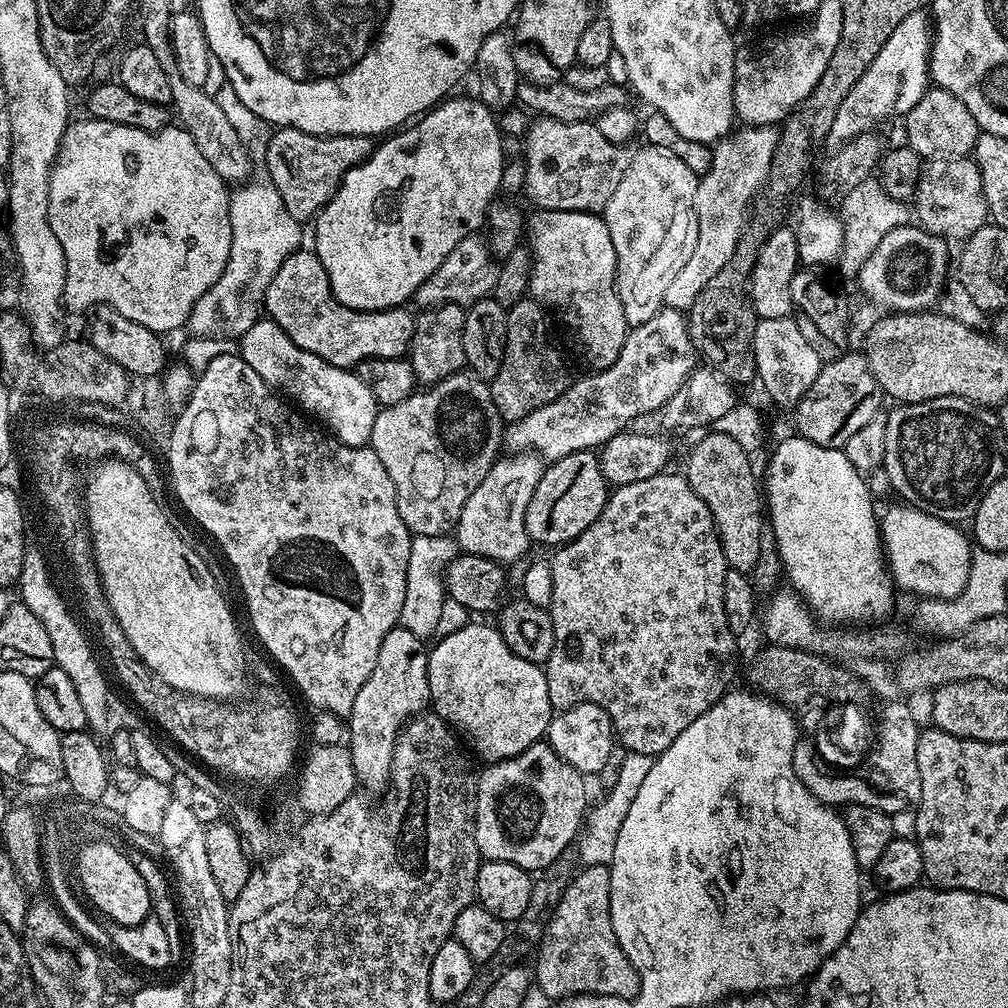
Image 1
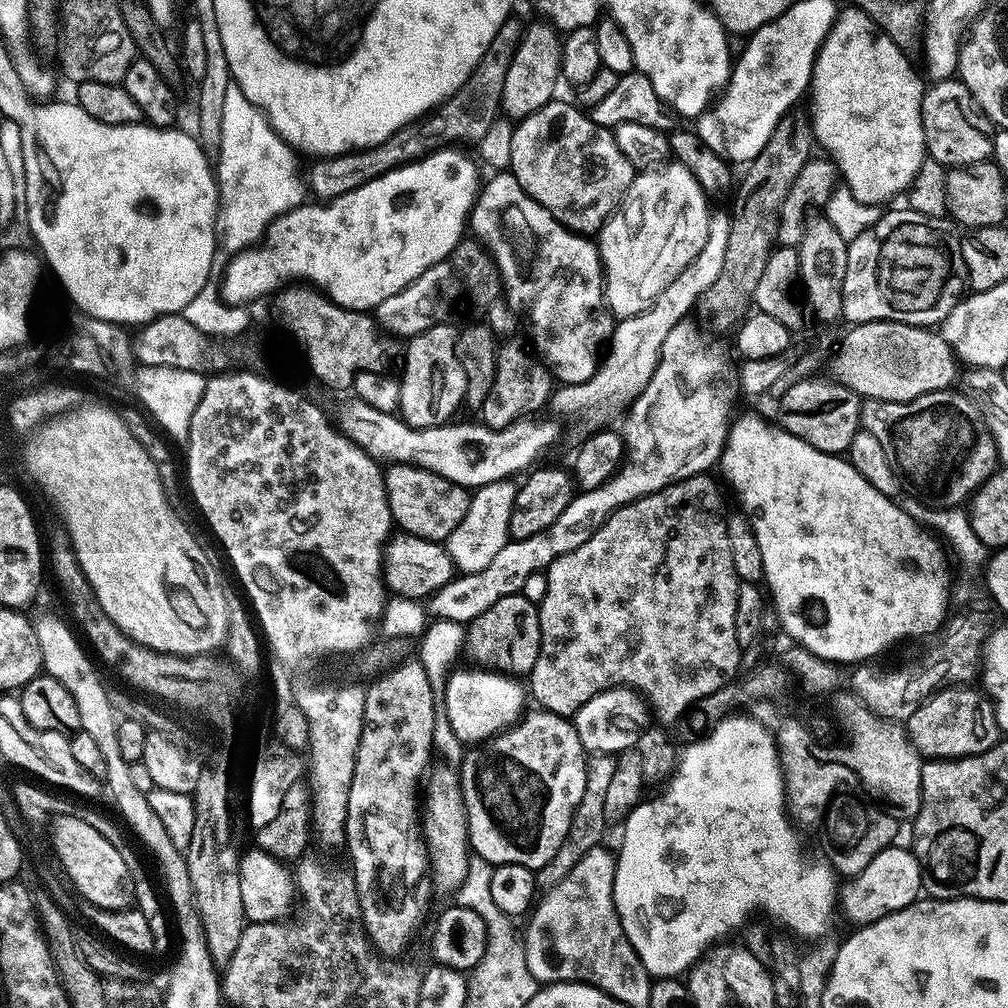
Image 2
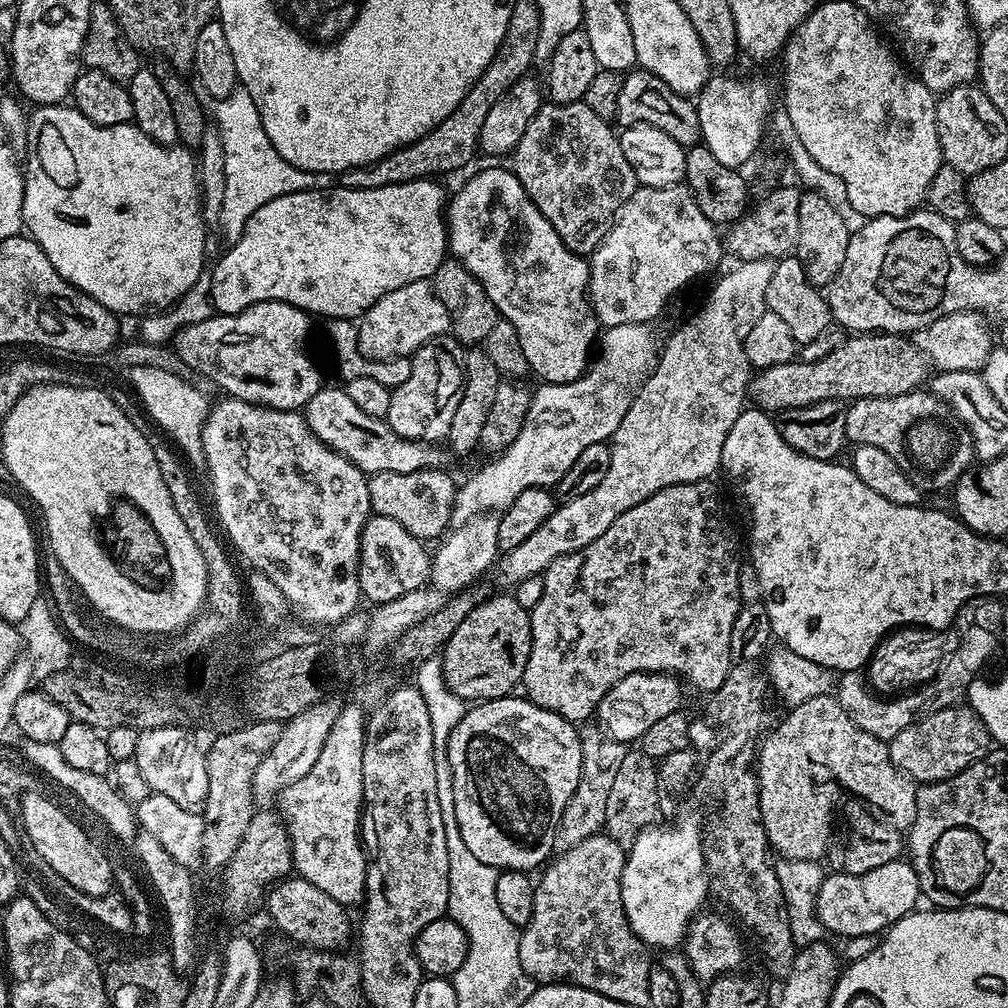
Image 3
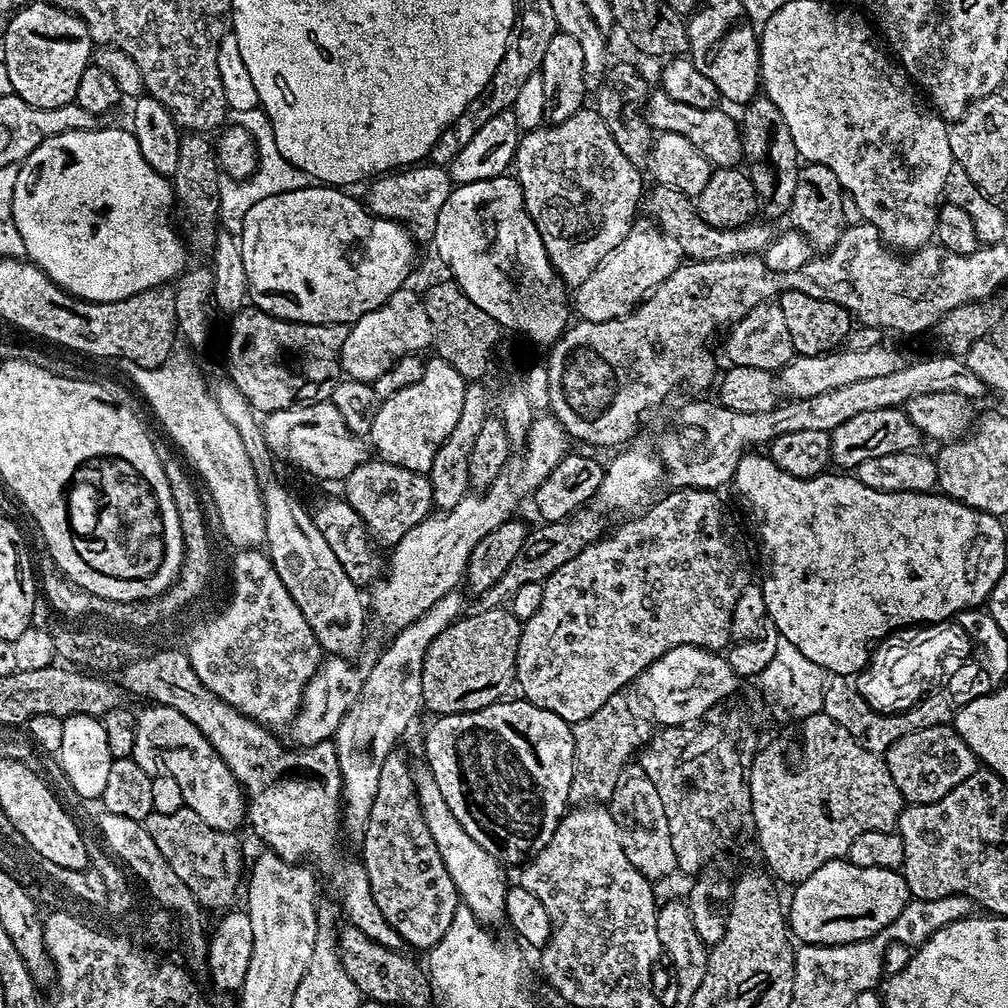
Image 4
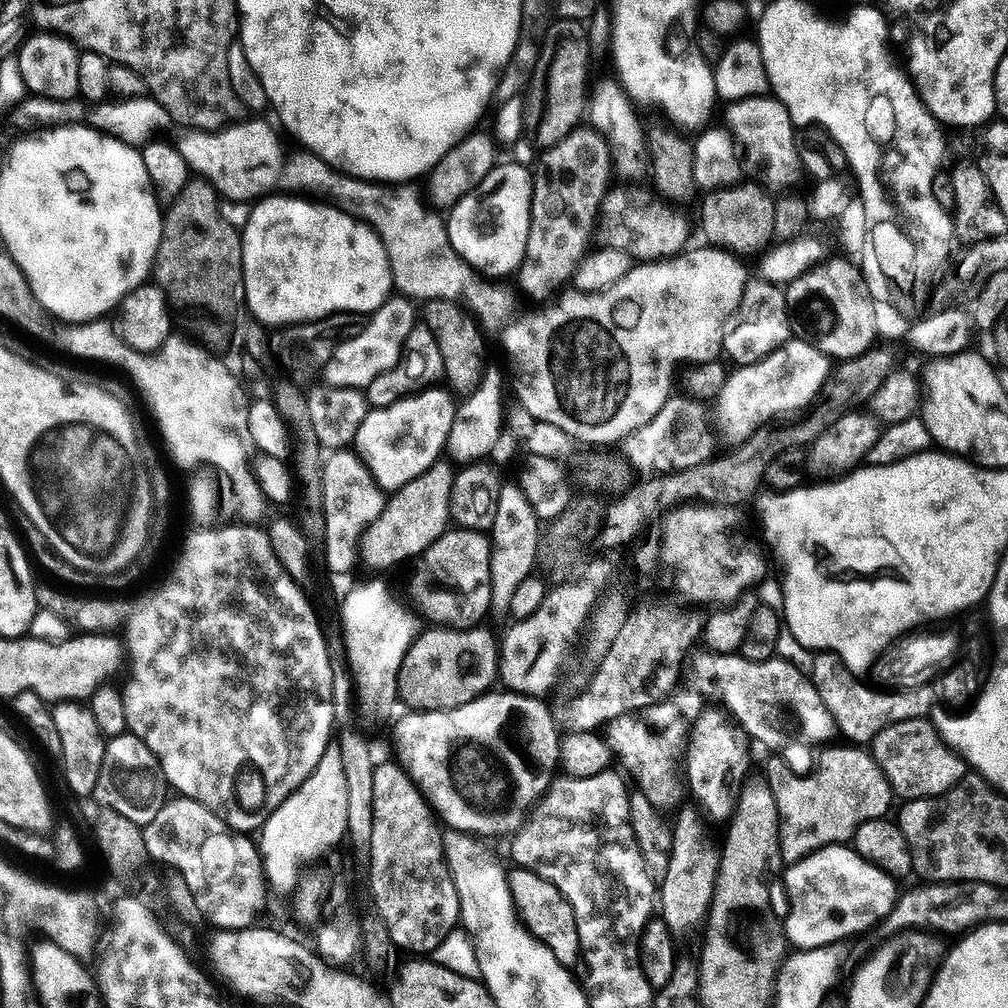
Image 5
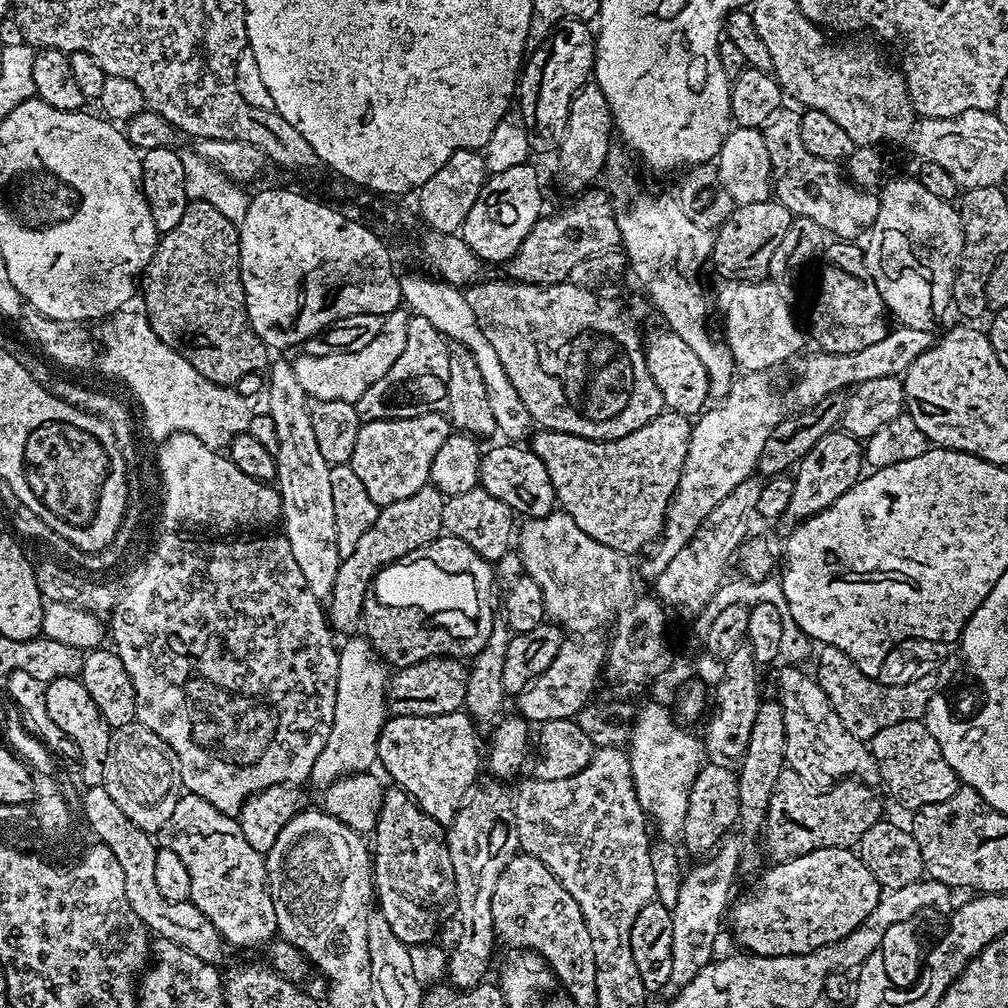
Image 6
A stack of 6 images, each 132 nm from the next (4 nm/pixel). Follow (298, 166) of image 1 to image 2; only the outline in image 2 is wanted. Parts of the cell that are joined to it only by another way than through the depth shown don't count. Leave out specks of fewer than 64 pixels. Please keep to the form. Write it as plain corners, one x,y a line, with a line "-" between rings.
516,18
508,19
498,30
498,34
494,34
494,42
486,46
486,54
482,54
478,66
474,66
470,78
466,78
462,87
431,114
411,120
406,126
402,126
402,130
394,130
394,134
390,134
386,142
343,152
340,156
313,159
313,164
308,168
308,176
306,172
307,191
311,195
313,192
317,201
327,202
350,190
358,190
358,186
386,174
392,168
399,168
402,164
435,152
437,148
445,147
449,142
455,141
452,140
455,136
465,136
472,142
480,141
501,111
506,72
519,46
521,33
522,24

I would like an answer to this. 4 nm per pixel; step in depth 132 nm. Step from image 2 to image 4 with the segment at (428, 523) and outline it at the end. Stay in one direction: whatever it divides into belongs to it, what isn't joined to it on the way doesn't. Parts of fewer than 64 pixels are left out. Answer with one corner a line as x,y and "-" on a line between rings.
379,458
363,460
342,481
343,499
354,508
368,527
368,535
377,545
394,546
415,524
427,520
433,509
432,487
423,472
405,472

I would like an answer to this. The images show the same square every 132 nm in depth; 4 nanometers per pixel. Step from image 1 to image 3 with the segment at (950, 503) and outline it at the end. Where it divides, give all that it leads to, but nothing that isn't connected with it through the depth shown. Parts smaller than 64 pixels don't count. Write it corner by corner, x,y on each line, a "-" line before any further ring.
917,390
905,396
875,396
853,400
847,405
846,441
855,446
878,446
898,462
901,470
918,486
921,493
955,489
960,477
973,467
972,436
967,430
956,433
957,421
945,404
931,391

